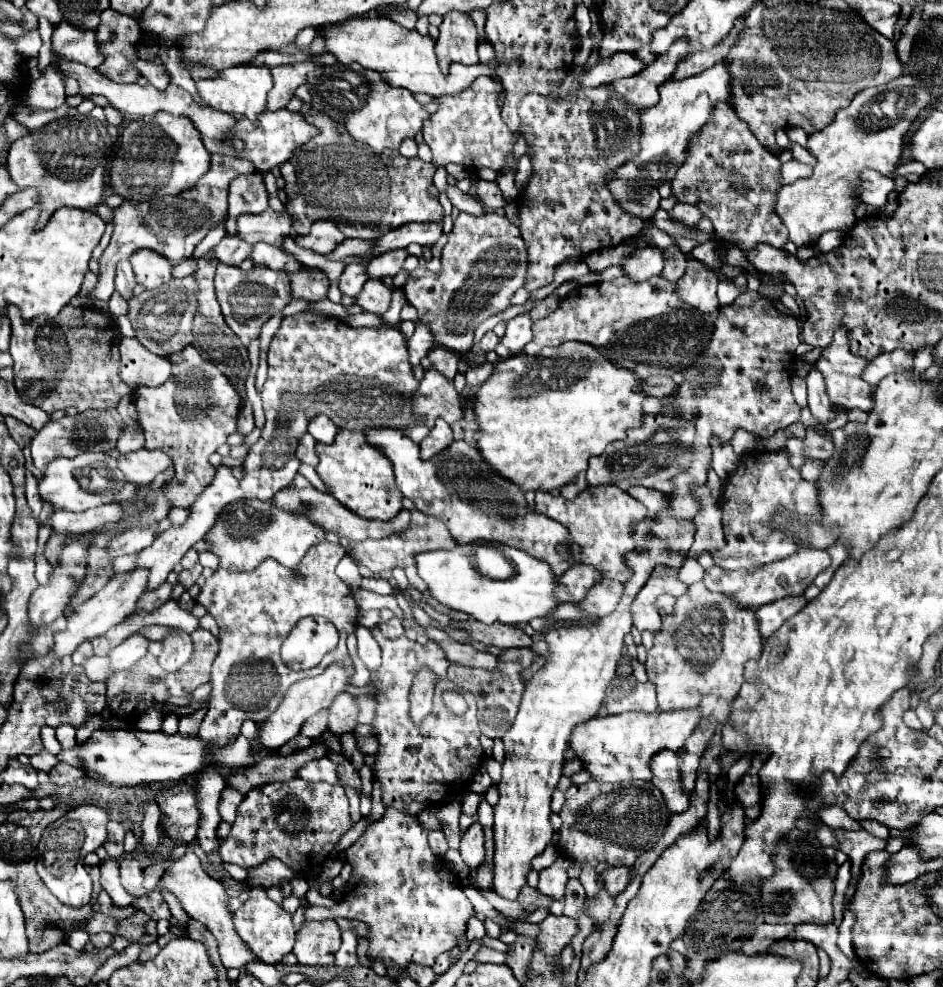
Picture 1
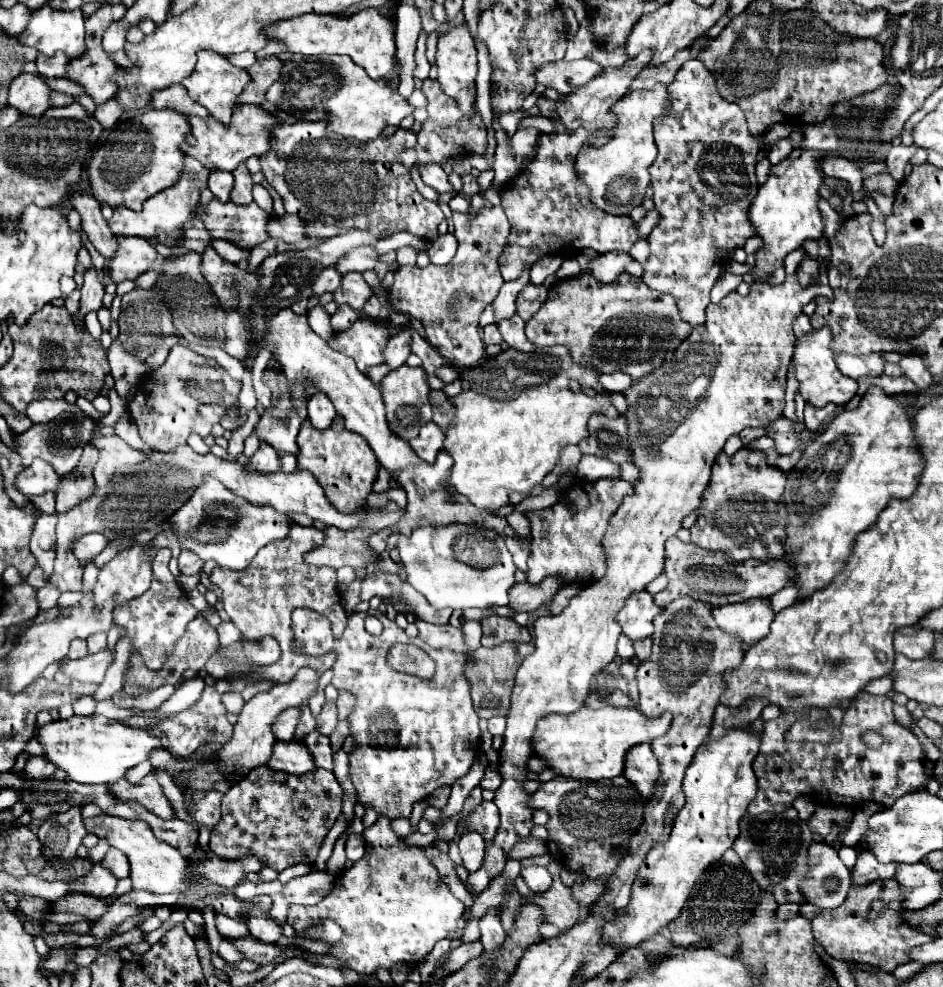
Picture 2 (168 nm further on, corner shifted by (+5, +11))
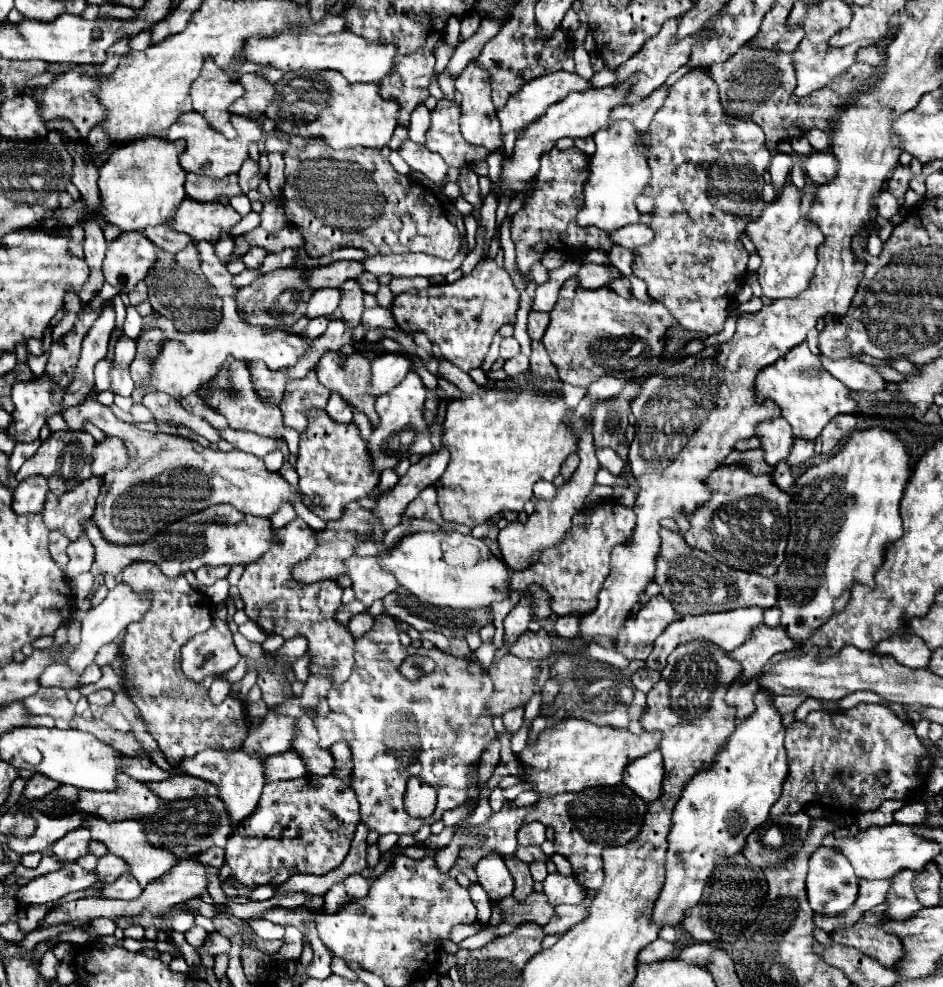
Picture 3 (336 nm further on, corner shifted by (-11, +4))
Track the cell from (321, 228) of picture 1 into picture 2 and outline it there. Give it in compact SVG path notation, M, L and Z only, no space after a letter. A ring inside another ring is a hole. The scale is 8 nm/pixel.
M292 214L274 216L268 220L268 236L282 240L282 242L298 242L298 240L306 238L304 222Z

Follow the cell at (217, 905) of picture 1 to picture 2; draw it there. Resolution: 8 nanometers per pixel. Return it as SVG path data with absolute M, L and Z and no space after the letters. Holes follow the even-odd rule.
M100 814L100 816L88 820L88 832L96 834L98 838L108 840L110 846L114 846L126 854L126 858L130 862L130 880L136 890L150 890L156 894L168 894L174 890L182 890L186 896L194 892L192 880L182 878L188 860L184 856L180 856L180 852L176 848L172 848L170 844L156 840L146 822L142 822L142 820L132 822L132 820Z

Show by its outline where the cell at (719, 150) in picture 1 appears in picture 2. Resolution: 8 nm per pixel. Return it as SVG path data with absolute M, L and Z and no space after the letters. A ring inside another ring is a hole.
M688 60L676 72L674 82L668 86L670 108L664 116L658 116L654 122L654 138L658 146L658 158L650 168L650 186L654 188L654 208L660 214L658 224L648 236L650 254L642 266L642 282L658 292L672 294L680 304L680 316L692 328L704 324L704 312L710 304L710 290L716 280L722 276L720 258L726 258L734 248L742 248L748 238L754 236L752 226L748 224L750 200L756 196L756 154L758 142L750 146L744 140L752 140L746 130L744 114L740 106L726 102L716 92L714 76L700 64L700 60Z

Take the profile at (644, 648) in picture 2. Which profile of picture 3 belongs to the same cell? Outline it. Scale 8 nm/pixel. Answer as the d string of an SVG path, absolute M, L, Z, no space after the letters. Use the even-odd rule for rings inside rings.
M746 607L746 609L734 609L734 611L726 611L726 613L706 613L706 615L688 615L682 617L682 621L672 623L654 643L652 655L646 659L646 665L650 669L662 671L666 667L666 657L674 651L676 645L690 641L690 639L704 639L704 641L712 641L718 647L722 647L724 651L734 651L736 647L740 647L742 643L746 643L746 639L752 637L752 631L756 627L764 625L764 609L760 607Z

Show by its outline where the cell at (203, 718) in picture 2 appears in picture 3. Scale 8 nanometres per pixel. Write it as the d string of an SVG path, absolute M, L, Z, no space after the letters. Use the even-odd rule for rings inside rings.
M150 561L130 563L124 567L122 579L128 581L132 589L152 589L154 593L152 609L142 621L128 625L120 651L128 657L124 689L140 709L142 719L150 725L150 735L162 747L166 761L176 765L180 759L192 757L204 749L240 749L248 735L242 701L226 697L214 707L198 683L182 679L180 671L166 673L166 669L180 669L180 647L186 643L186 637L194 637L210 627L212 605L208 597L192 589L184 575L172 579Z

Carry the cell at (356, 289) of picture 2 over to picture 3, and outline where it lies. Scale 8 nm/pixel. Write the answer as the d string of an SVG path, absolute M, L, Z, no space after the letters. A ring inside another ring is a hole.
M350 279L348 283L344 283L342 287L342 301L340 301L340 315L342 319L350 325L350 327L356 327L362 319L362 313L364 313L364 289L360 287L360 283L354 279Z

